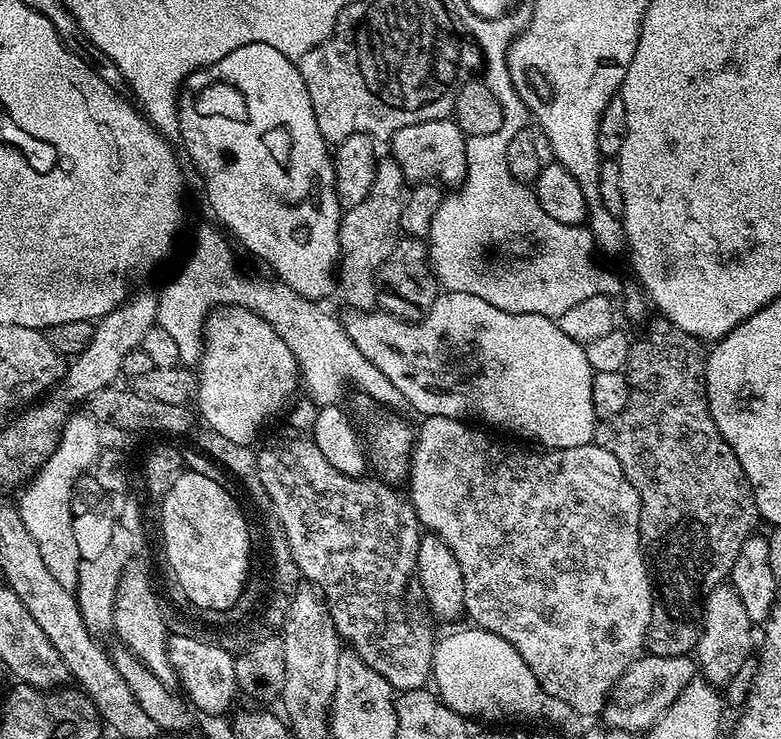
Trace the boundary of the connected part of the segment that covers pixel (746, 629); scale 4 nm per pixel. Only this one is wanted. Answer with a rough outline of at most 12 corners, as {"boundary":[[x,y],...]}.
{"boundary":[[719,584],[702,604],[694,659],[727,686],[753,655],[752,619]]}

